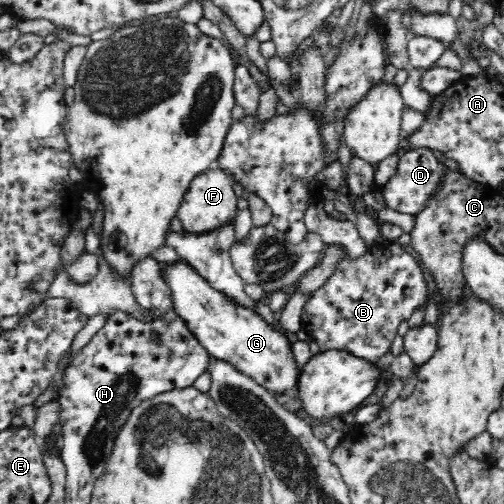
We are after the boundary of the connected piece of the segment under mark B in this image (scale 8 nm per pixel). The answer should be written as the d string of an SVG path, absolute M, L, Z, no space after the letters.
M382 238L380 240L380 242L370 245L368 248L368 254L364 254L364 256L362 256L362 258L358 258L358 260L352 260L351 258L349 258L349 256L347 256L347 251L346 251L346 258L344 258L344 260L342 260L342 262L340 262L340 264L338 264L338 268L336 268L336 270L334 270L334 273L330 277L331 278L319 290L312 292L312 298L310 298L310 300L308 300L308 304L306 304L306 308L304 308L304 314L302 314L301 329L303 329L306 333L309 334L310 337L312 337L314 340L316 340L316 342L319 344L319 347L321 350L320 352L324 352L325 350L332 350L332 349L334 349L334 350L348 349L348 351L350 351L350 353L352 353L353 355L358 355L358 357L368 359L368 361L372 361L372 363L376 364L376 362L378 362L378 360L386 352L388 352L388 350L390 350L390 346L393 343L394 337L396 336L396 332L398 332L398 326L400 326L400 322L407 321L410 318L410 316L412 316L412 313L420 305L423 305L424 303L426 303L426 300L428 300L428 292L429 292L428 286L427 286L428 283L426 282L424 272L422 272L422 269L420 268L420 264L415 259L415 255L411 251L409 251L405 247L403 247L402 245L400 245L396 242L389 242L388 240L385 240L384 238Z

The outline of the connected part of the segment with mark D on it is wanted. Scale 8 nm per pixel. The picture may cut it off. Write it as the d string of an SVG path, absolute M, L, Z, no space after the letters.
M411 149L400 156L397 171L384 187L380 187L380 192L384 195L388 208L415 215L426 206L426 202L434 196L436 190L442 189L442 180L448 174L448 170L449 168L434 156L432 150L417 149L414 151Z

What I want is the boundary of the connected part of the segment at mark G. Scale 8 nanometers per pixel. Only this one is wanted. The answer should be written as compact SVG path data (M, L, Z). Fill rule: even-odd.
M184 260L164 265L164 268L174 297L174 311L190 327L210 357L232 363L258 386L281 399L283 394L294 394L297 398L302 366L296 361L293 345L284 331L270 326L260 314L214 290Z

